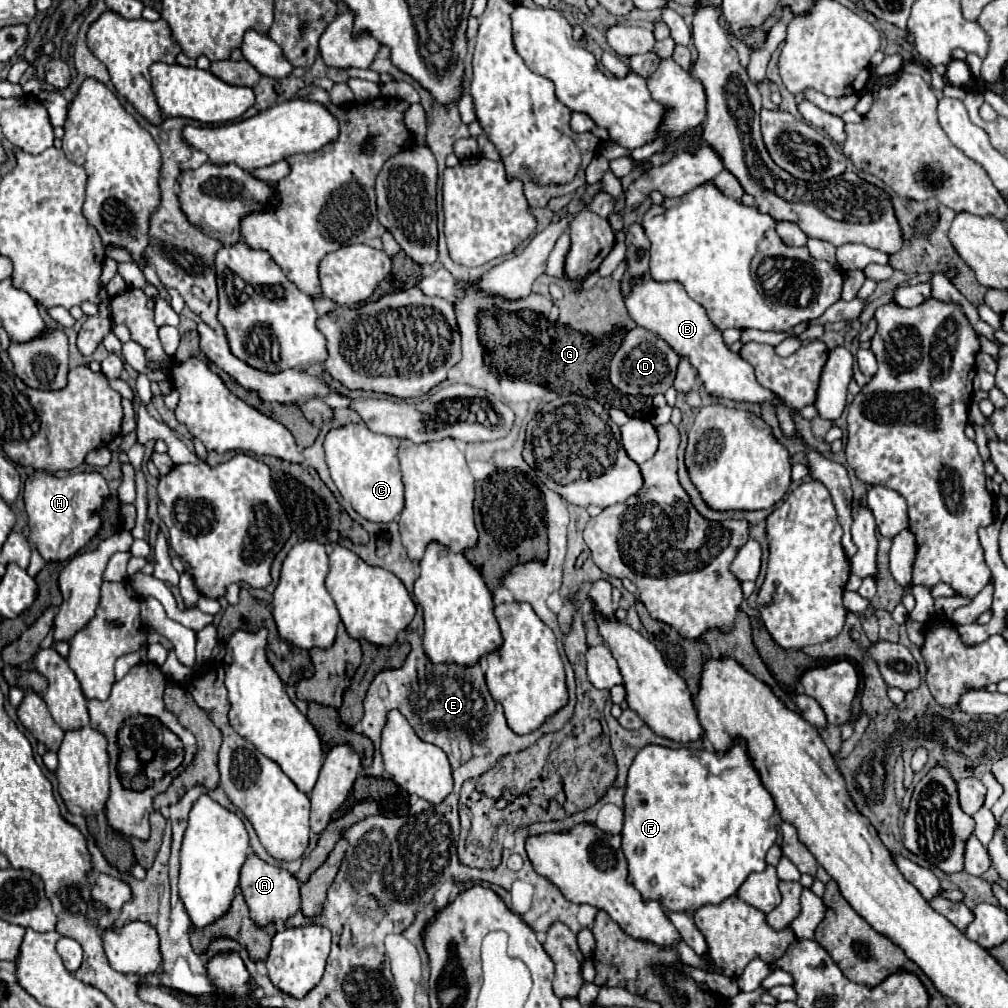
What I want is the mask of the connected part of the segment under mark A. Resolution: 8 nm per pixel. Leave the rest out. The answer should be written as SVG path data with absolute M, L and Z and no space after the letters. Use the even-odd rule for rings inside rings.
M250 853L246 857L246 863L242 865L240 887L242 887L244 899L250 907L250 917L258 925L286 921L290 915L294 915L300 909L300 881L292 873L288 873L286 869L280 869L276 865L268 865L256 853Z

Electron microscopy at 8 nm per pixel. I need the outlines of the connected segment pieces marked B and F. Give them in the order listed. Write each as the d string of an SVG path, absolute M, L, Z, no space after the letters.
M634 277L630 281L630 293L624 297L626 309L636 325L646 327L666 339L678 355L690 357L690 363L698 369L700 381L706 387L708 395L724 397L732 401L770 401L772 391L766 391L754 377L754 367L742 359L738 353L732 353L722 339L722 331L710 321L706 309L688 297L684 287L678 281L656 281L652 277Z
M742 737L732 739L732 747L724 753L716 751L700 751L700 749L670 749L662 745L646 745L634 759L628 771L628 785L624 795L624 829L622 829L622 849L628 859L628 881L642 893L644 899L656 899L662 903L662 907L672 911L696 911L698 907L706 903L720 903L722 899L736 895L738 887L744 883L744 879L752 871L762 871L766 867L766 853L776 843L778 829L772 823L772 817L776 813L776 805L768 789L762 785L758 771L754 769L754 763L748 755L748 745Z

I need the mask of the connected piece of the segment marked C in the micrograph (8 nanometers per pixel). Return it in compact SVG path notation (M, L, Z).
M346 423L326 433L324 451L332 481L356 513L376 523L396 519L404 505L404 491L396 459L396 441L392 437L372 433L364 423Z

